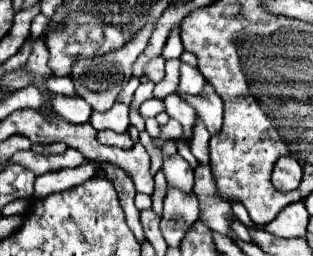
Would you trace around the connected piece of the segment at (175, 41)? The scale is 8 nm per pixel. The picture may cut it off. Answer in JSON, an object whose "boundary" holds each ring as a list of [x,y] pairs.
{"boundary":[[[175,25],[171,29],[171,35],[167,37],[167,43],[163,47],[163,57],[165,59],[179,59],[181,53],[183,53],[183,43],[181,43],[181,27]]]}

